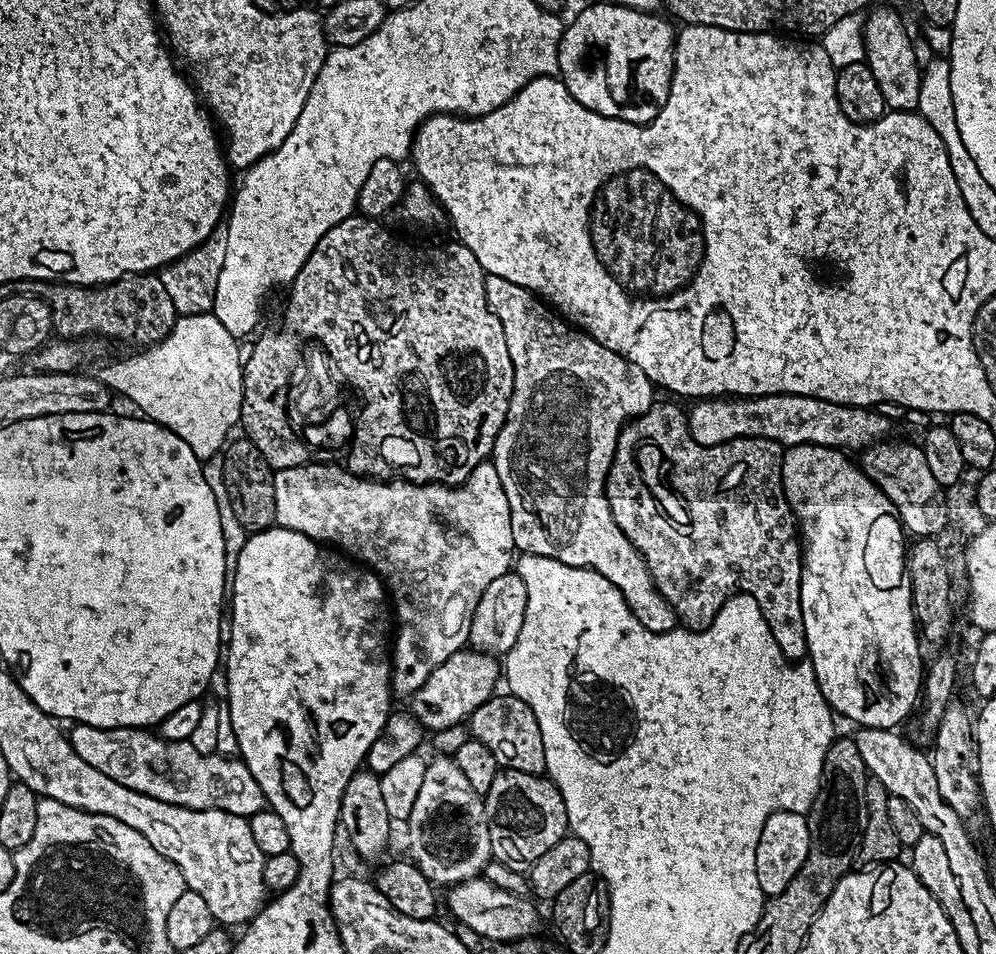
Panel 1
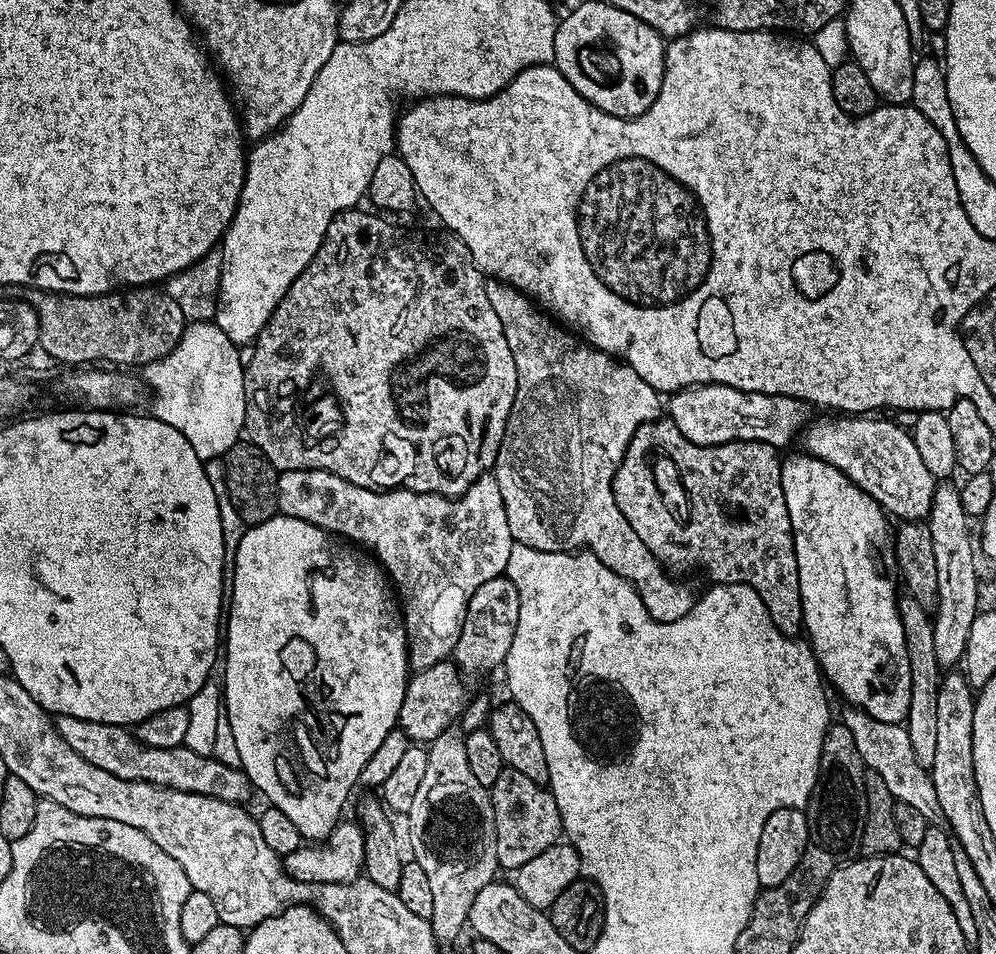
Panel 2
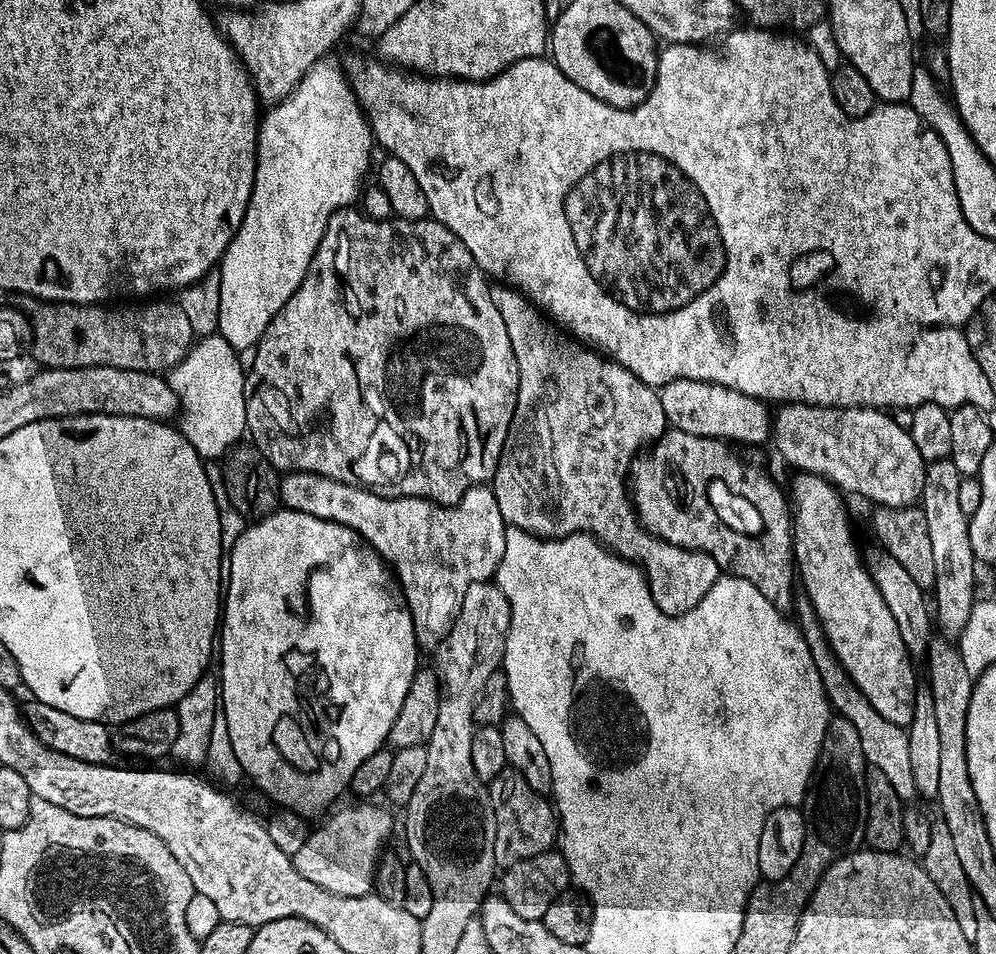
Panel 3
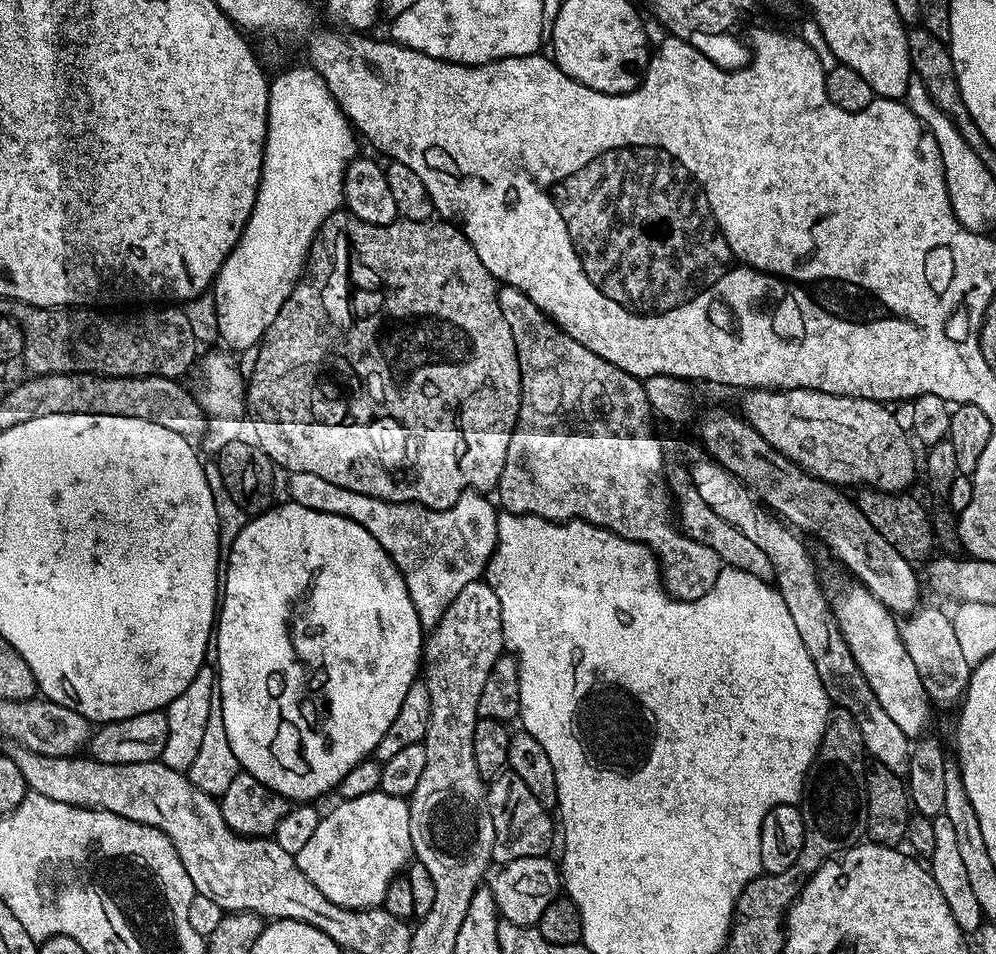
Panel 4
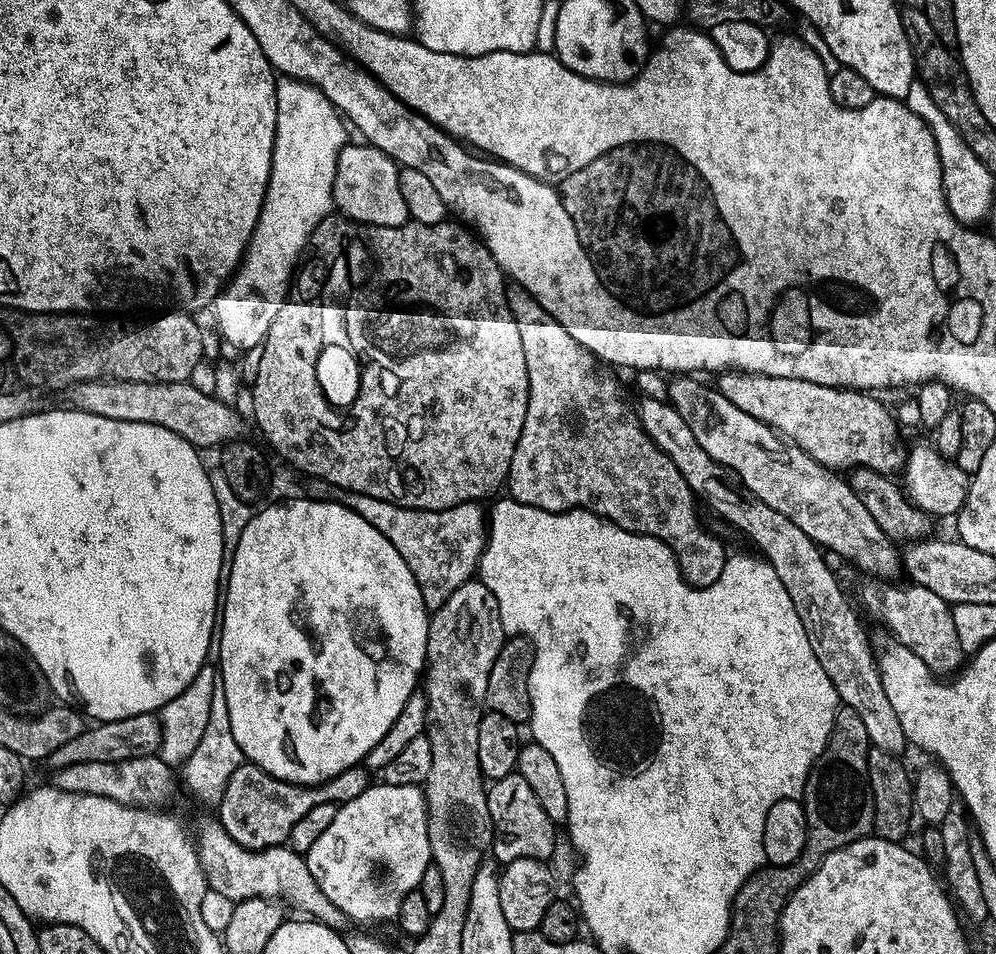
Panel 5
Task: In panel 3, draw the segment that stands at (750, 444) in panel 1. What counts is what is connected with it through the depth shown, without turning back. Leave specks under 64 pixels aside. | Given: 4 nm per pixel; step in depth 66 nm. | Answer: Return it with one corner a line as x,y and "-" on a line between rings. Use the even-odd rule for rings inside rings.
681,435
679,440
680,452
684,455
680,464
692,476
679,476
676,473
675,454
663,452
660,448
654,449
652,456
641,455
639,459
632,461
632,466
629,468
628,488
634,499
634,507
641,523
659,540
665,540
674,546
684,546
710,554
710,558
714,558
714,562
718,562
721,573
746,578
754,586
758,586
758,590
762,590
764,597
779,612
787,613
794,604
794,595
792,596
794,557
792,554
792,512
785,491
783,494
779,486
766,473
762,472
758,465
747,464
746,461
739,460
728,449
731,447
723,440
705,439
698,442
695,436
687,435
-
711,480
726,481
740,491
742,498
750,498
750,502
754,502
758,514
762,514
762,522
764,523
762,534
748,536
743,530
737,530
723,524
718,518
718,514
714,514
708,501
708,484

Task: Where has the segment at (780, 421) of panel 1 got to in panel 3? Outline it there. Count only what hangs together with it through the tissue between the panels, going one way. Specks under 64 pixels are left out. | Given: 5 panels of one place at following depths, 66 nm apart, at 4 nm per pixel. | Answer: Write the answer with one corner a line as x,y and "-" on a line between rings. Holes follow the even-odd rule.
674,379
661,385
658,394
669,425
681,435
695,436
698,440
734,440
752,446
768,442
771,437
773,413
768,413
769,405
756,396
742,394
718,383
694,379

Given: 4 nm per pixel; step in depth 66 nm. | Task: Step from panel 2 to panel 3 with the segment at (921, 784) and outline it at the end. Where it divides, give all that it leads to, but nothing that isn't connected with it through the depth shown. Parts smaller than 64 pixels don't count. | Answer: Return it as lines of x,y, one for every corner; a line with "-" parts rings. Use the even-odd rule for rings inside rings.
807,598
795,601
795,612
799,630
810,646
814,666
818,666
818,674
822,678
822,686
824,693
828,696
829,705
839,715
854,722
854,727
858,729
858,742
862,742
862,754
865,761
871,767
882,770
882,774
886,774
887,780
892,783
901,800
911,801
910,798
913,799
916,796
916,786
914,774
910,771
910,746
908,745
907,731
901,725
890,722
890,718
882,718
882,714
878,714
878,710
874,710
874,706
870,706
866,694
862,694
862,690
858,690
858,686
848,677
846,670
838,662
836,655
832,653
832,647
824,636
820,621
816,619
816,611
813,610
812,604

